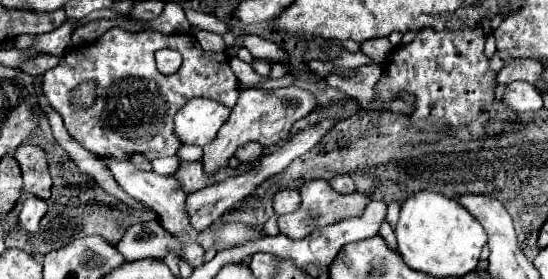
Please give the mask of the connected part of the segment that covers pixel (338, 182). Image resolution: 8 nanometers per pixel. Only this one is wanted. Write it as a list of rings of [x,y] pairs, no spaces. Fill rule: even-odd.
[[[336,176],[330,184],[332,184],[332,188],[336,188],[336,190],[342,192],[342,194],[352,194],[352,192],[356,192],[356,186],[354,186],[354,182],[352,182],[350,176]]]

